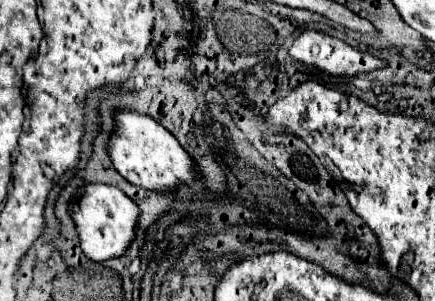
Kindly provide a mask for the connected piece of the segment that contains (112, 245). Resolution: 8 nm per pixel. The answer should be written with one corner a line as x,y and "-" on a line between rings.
87,184
73,210
73,220
77,226
85,256
95,262
105,262
105,260
123,256
129,250
131,242
135,240
139,214
141,214
141,208
125,192
119,192
119,188

